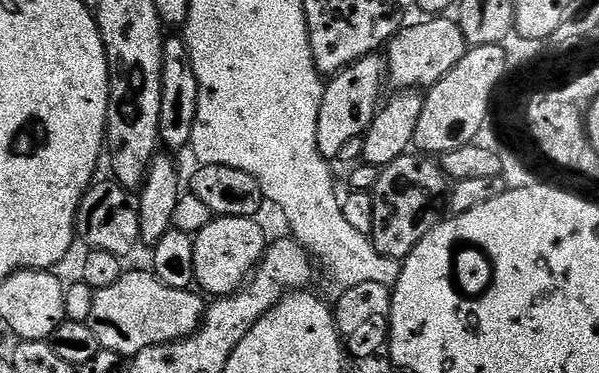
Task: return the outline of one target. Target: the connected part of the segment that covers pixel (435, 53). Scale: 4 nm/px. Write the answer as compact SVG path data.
M431 17L428 23L404 26L385 51L389 79L399 89L430 89L440 83L467 56L469 44L458 22L451 17Z

